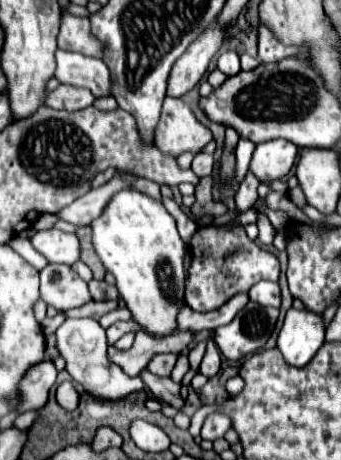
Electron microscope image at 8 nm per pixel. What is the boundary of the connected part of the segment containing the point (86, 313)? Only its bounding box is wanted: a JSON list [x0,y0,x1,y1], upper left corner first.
[66,302,118,320]

